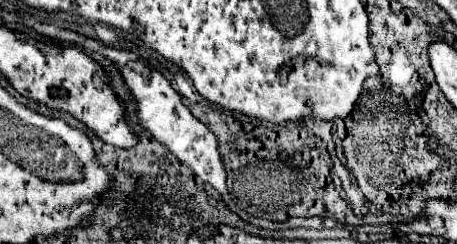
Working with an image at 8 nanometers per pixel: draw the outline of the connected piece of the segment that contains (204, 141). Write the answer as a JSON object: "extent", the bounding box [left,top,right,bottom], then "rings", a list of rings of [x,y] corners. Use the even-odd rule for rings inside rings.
{"extent":[35,24,227,202],"rings":[[[42,24],[35,26],[36,32],[42,36],[48,38],[55,38],[57,40],[67,40],[67,42],[73,42],[81,48],[87,48],[87,50],[93,50],[93,52],[99,52],[103,54],[105,58],[111,58],[113,64],[121,70],[121,76],[123,76],[123,82],[127,84],[127,88],[131,90],[131,96],[135,98],[135,104],[137,104],[137,118],[139,118],[139,124],[141,128],[157,142],[161,142],[183,166],[189,166],[203,182],[209,182],[227,202],[227,188],[225,188],[225,168],[223,168],[223,162],[219,158],[219,152],[217,152],[217,140],[215,136],[209,132],[207,126],[203,126],[191,112],[189,108],[181,102],[181,96],[171,88],[169,80],[159,72],[159,70],[153,70],[149,66],[143,66],[141,70],[133,70],[133,62],[137,60],[135,54],[131,52],[125,52],[125,50],[115,50],[111,46],[103,46],[99,42],[93,42],[89,38],[83,38],[83,36],[77,36],[69,30],[59,30],[51,24]]]}

